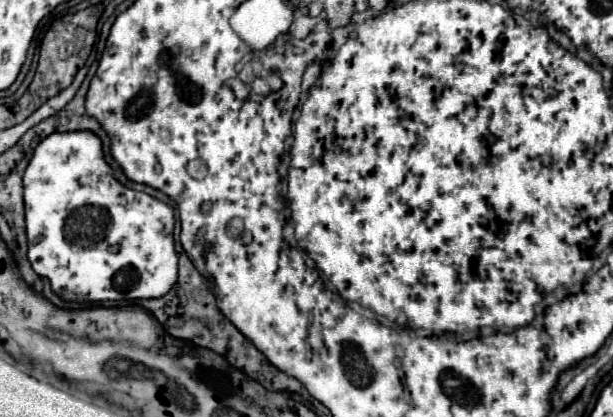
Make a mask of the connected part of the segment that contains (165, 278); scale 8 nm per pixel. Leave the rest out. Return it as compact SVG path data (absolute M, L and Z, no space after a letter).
M67 131L67 133L53 133L47 139L43 139L35 153L33 159L29 161L25 175L23 175L23 185L25 185L25 225L27 225L27 239L29 239L29 261L41 277L47 277L51 283L51 289L65 301L71 301L71 295L75 299L85 299L89 303L97 301L121 301L121 299L157 299L163 297L171 291L171 287L177 283L177 253L173 247L173 229L175 229L175 215L169 205L163 201L129 189L121 185L113 177L111 165L103 159L103 145L101 139L93 131Z

